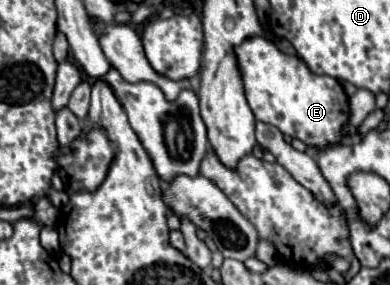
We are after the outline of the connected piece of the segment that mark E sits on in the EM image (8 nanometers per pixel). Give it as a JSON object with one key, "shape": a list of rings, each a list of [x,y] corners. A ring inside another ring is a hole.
{"shape":[[[262,36],[244,40],[244,44],[236,48],[236,56],[244,78],[246,100],[256,120],[272,124],[282,134],[298,138],[316,150],[342,140],[342,130],[350,118],[350,106],[348,96],[338,80],[312,74],[298,56],[280,52]]]}

